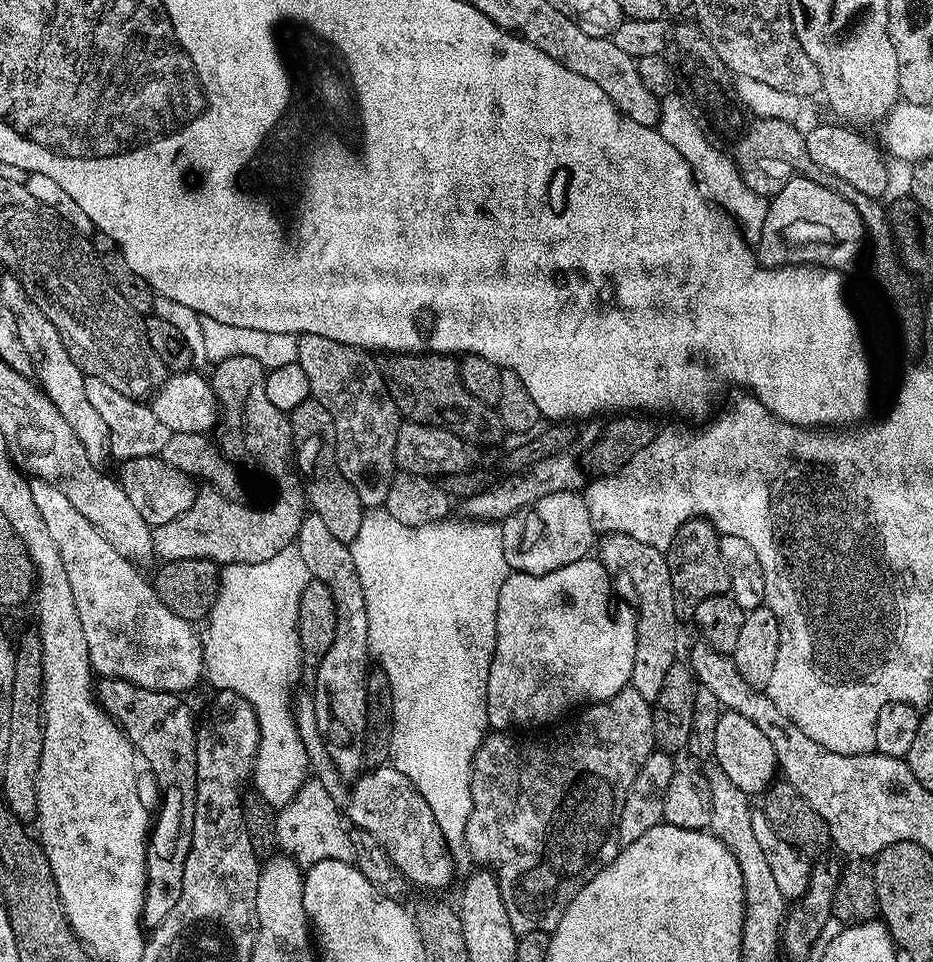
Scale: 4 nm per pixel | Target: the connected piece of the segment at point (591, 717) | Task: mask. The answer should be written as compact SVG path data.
M631 686L618 690L609 700L601 700L598 704L587 705L579 713L580 717L573 722L572 728L565 730L561 736L552 736L549 740L523 740L523 735L513 734L508 730L492 730L485 735L472 759L472 809L470 818L466 822L463 847L477 861L498 878L498 886L502 890L502 902L506 902L506 914L510 914L510 926L515 930L517 937L531 932L551 933L558 926L566 906L578 894L583 884L589 884L620 853L622 841L620 838L620 815L622 802L626 802L626 794L630 790L630 782L638 778L638 770L642 770L642 762L650 758L656 748L654 726L652 725L652 706L638 690Z

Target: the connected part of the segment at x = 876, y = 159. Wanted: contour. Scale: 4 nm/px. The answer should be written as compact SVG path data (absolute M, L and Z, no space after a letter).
M835 122L836 124L820 123L813 123L804 132L806 151L814 160L815 165L822 166L827 173L842 178L842 182L850 182L850 186L854 186L854 190L862 190L862 194L870 194L877 198L883 197L883 192L888 188L887 162L889 161L885 153L879 147L876 149L862 133L855 132L852 129L855 127L845 126L840 122Z

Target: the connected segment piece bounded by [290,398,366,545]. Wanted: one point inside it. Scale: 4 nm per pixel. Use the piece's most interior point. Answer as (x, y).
(328, 495)

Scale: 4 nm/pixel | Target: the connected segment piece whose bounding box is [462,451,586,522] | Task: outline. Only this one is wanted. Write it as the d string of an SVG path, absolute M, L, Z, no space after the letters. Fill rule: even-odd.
M571 451L556 453L552 457L526 466L520 472L509 471L505 475L505 480L500 480L497 484L495 481L488 491L474 494L470 499L463 501L462 508L464 508L465 517L468 520L503 522L518 510L530 506L530 502L538 502L538 498L546 498L546 494L577 491L585 483L586 476L577 457L574 458L572 455Z

